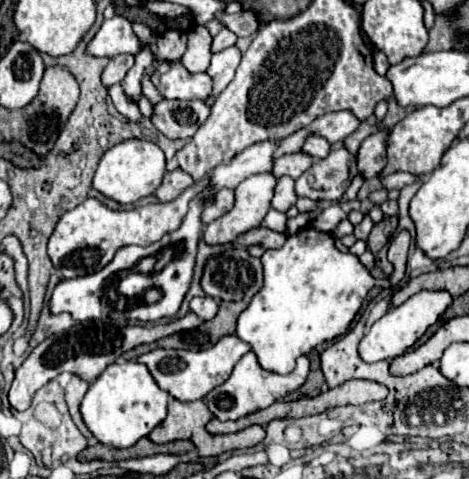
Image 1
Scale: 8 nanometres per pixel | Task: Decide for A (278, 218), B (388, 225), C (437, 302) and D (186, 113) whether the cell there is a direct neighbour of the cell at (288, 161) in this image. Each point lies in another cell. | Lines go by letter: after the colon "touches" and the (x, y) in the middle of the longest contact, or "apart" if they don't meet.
A: apart
B: apart
C: apart
D: apart

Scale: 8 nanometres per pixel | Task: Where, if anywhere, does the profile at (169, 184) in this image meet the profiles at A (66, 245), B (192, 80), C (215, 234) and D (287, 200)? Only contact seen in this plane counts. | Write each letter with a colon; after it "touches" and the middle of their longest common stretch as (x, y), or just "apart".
A: touches (177, 196)
B: apart
C: apart
D: apart

